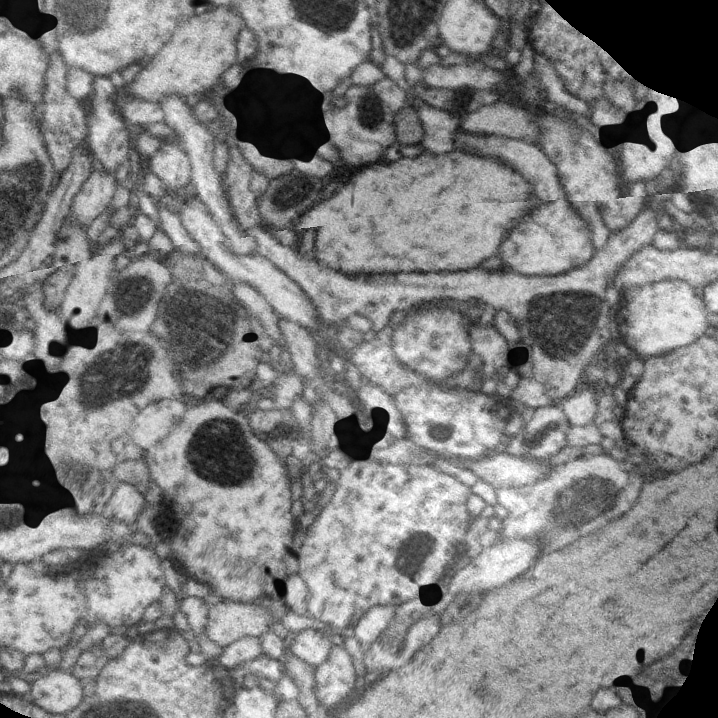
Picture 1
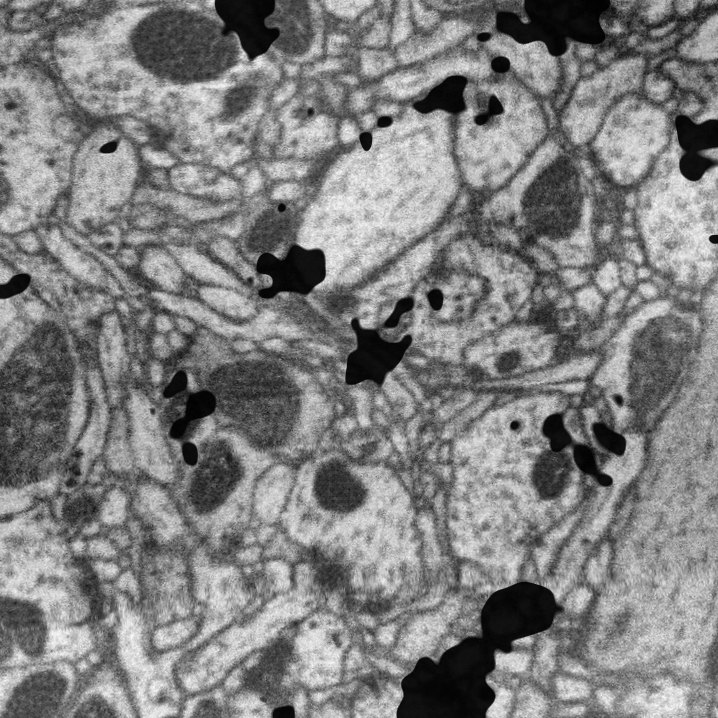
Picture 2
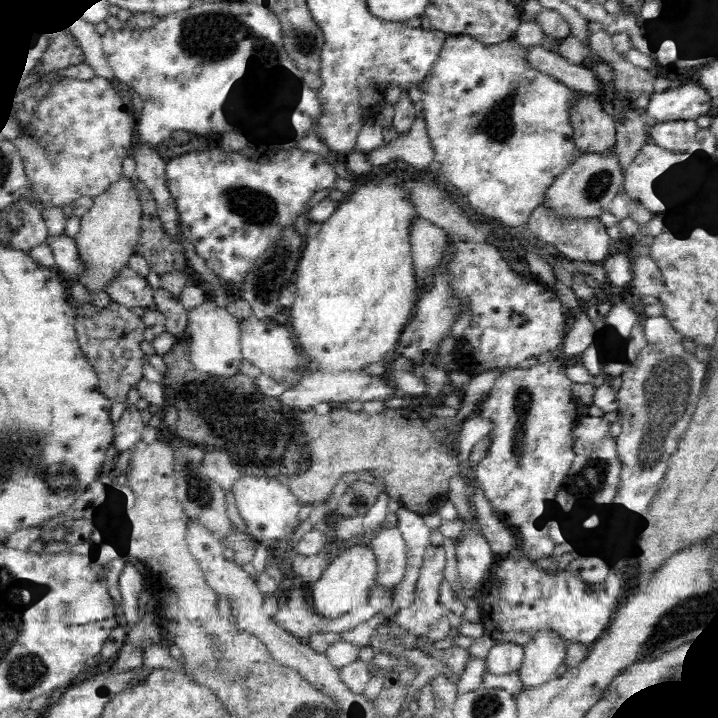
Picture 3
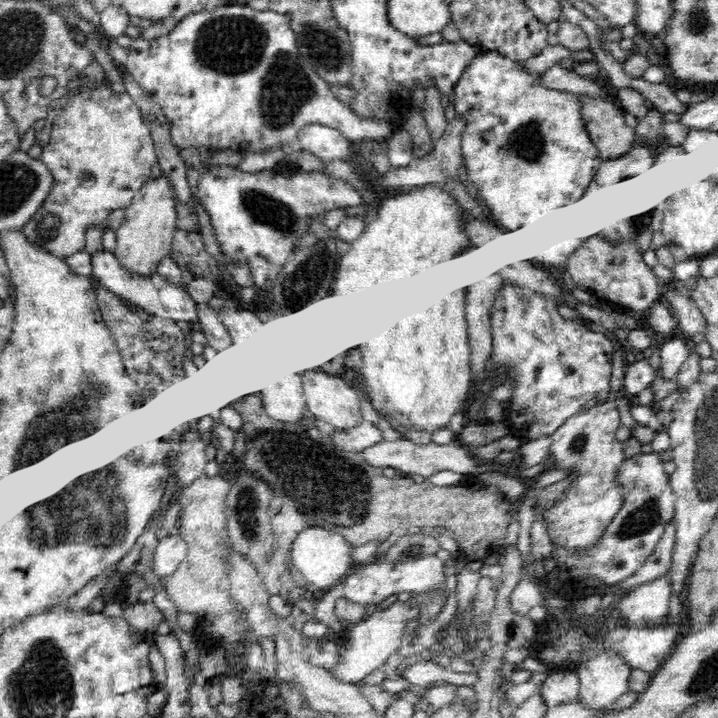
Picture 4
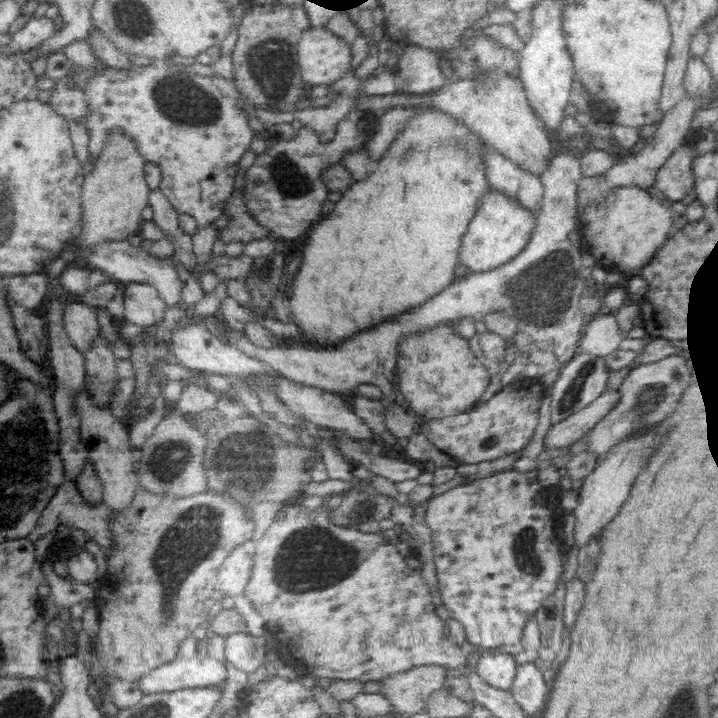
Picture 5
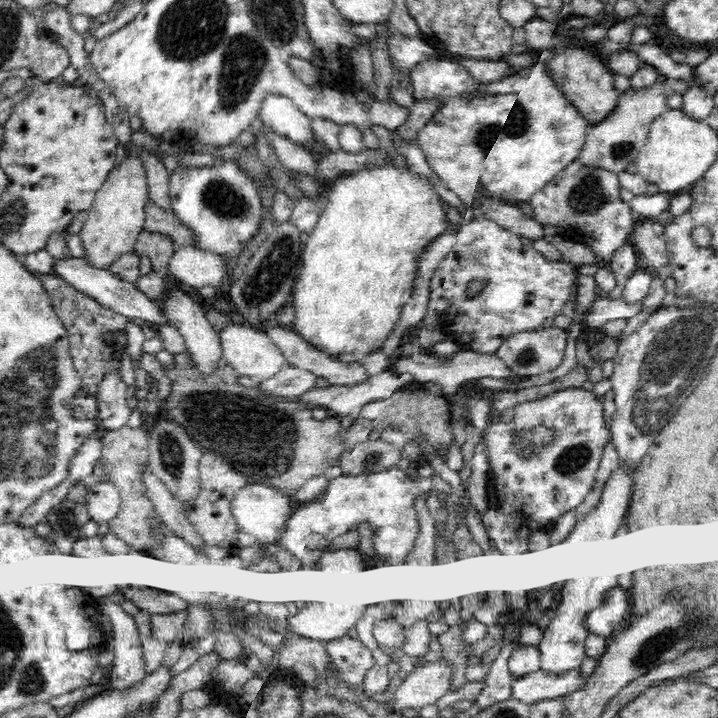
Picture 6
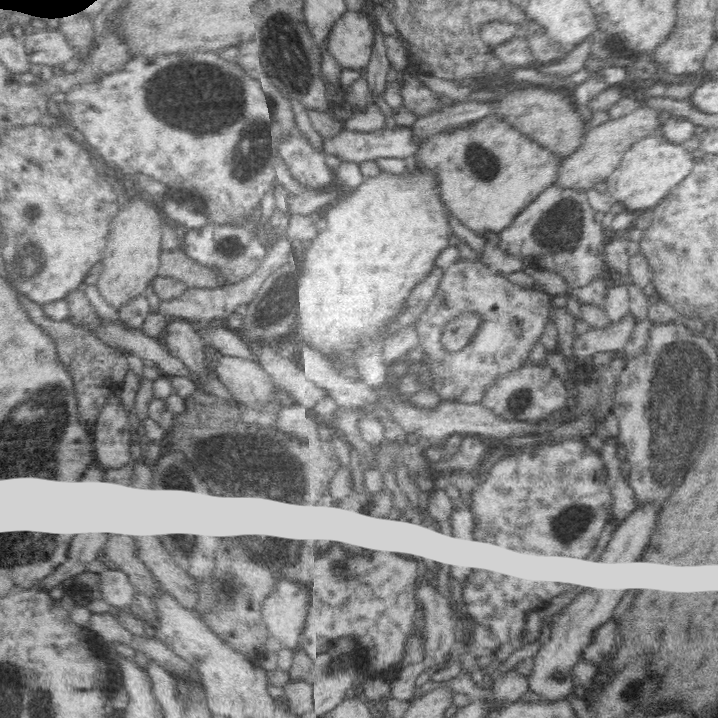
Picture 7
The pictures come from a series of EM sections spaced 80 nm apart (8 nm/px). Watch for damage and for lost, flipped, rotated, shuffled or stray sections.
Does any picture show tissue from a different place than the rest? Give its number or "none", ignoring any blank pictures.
none

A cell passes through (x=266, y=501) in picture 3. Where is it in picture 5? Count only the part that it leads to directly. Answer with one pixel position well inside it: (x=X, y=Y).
(x=234, y=575)

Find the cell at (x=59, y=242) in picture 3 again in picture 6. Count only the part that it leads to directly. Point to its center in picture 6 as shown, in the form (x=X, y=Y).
(x=123, y=298)

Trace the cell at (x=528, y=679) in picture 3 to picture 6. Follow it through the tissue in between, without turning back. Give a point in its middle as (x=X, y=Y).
(x=562, y=647)

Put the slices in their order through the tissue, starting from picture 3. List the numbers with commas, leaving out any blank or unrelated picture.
3, 4, 6, 7, 2, 1, 5

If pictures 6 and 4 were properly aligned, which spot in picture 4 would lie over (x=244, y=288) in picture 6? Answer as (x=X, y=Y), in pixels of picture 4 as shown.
(x=285, y=283)

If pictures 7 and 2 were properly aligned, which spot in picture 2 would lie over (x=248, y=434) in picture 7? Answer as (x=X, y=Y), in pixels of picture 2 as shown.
(x=246, y=362)

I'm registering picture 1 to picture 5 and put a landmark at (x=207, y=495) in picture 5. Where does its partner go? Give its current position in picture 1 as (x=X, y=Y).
(x=156, y=338)

